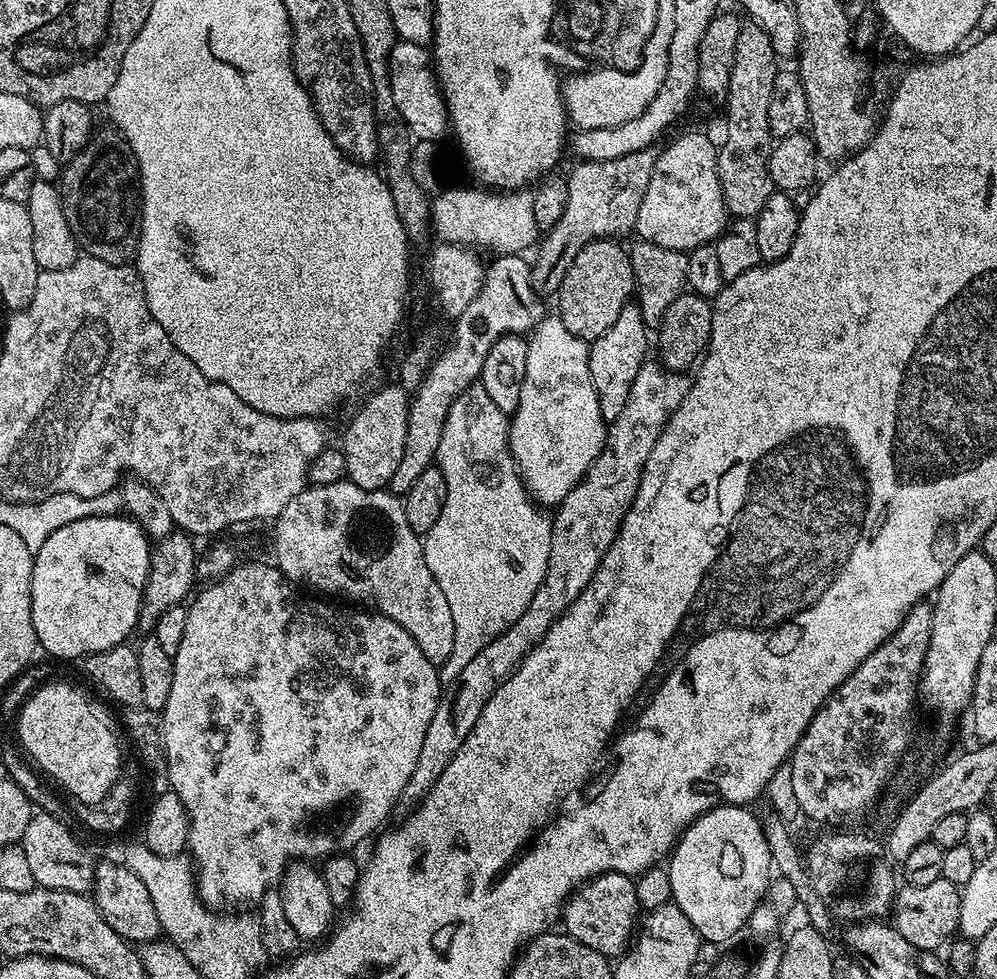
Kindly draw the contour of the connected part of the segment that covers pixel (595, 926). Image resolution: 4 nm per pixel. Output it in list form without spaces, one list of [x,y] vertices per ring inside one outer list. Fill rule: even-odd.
[[[604,872],[588,883],[581,884],[569,896],[562,913],[563,931],[578,942],[582,942],[582,946],[590,946],[590,950],[598,950],[598,954],[619,958],[624,955],[637,931],[641,912],[636,897],[635,879],[621,872]]]

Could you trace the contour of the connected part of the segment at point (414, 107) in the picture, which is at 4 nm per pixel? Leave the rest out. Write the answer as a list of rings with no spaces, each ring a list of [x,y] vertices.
[[[401,39],[391,50],[389,67],[392,96],[403,121],[408,125],[411,138],[435,143],[444,132],[447,133],[448,119],[431,53],[416,42]]]

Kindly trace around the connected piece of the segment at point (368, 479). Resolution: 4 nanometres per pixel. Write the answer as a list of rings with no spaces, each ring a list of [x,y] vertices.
[[[396,382],[380,388],[360,409],[344,432],[342,451],[346,458],[346,476],[362,490],[387,489],[394,470],[402,460],[406,446],[407,414],[410,396]]]

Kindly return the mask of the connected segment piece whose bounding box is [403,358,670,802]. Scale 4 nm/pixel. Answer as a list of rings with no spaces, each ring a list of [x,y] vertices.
[[[644,359],[634,383],[630,385],[630,395],[626,398],[626,406],[622,406],[622,414],[618,414],[618,418],[607,425],[604,448],[588,473],[555,509],[550,558],[544,581],[538,586],[534,598],[530,598],[522,618],[518,618],[518,622],[514,622],[511,628],[506,629],[502,635],[495,636],[486,647],[478,650],[478,654],[470,658],[466,670],[462,670],[455,685],[456,697],[452,700],[448,724],[433,722],[430,730],[426,730],[422,754],[418,754],[418,766],[414,766],[414,774],[410,774],[410,782],[406,782],[404,787],[405,801],[419,802],[428,795],[442,770],[472,732],[488,699],[515,672],[524,655],[535,646],[537,640],[548,633],[552,623],[592,581],[606,550],[610,550],[618,534],[624,515],[632,505],[632,499],[636,497],[646,458],[650,458],[650,450],[654,450],[660,432],[669,418],[667,378],[669,379],[666,369],[659,359]]]

